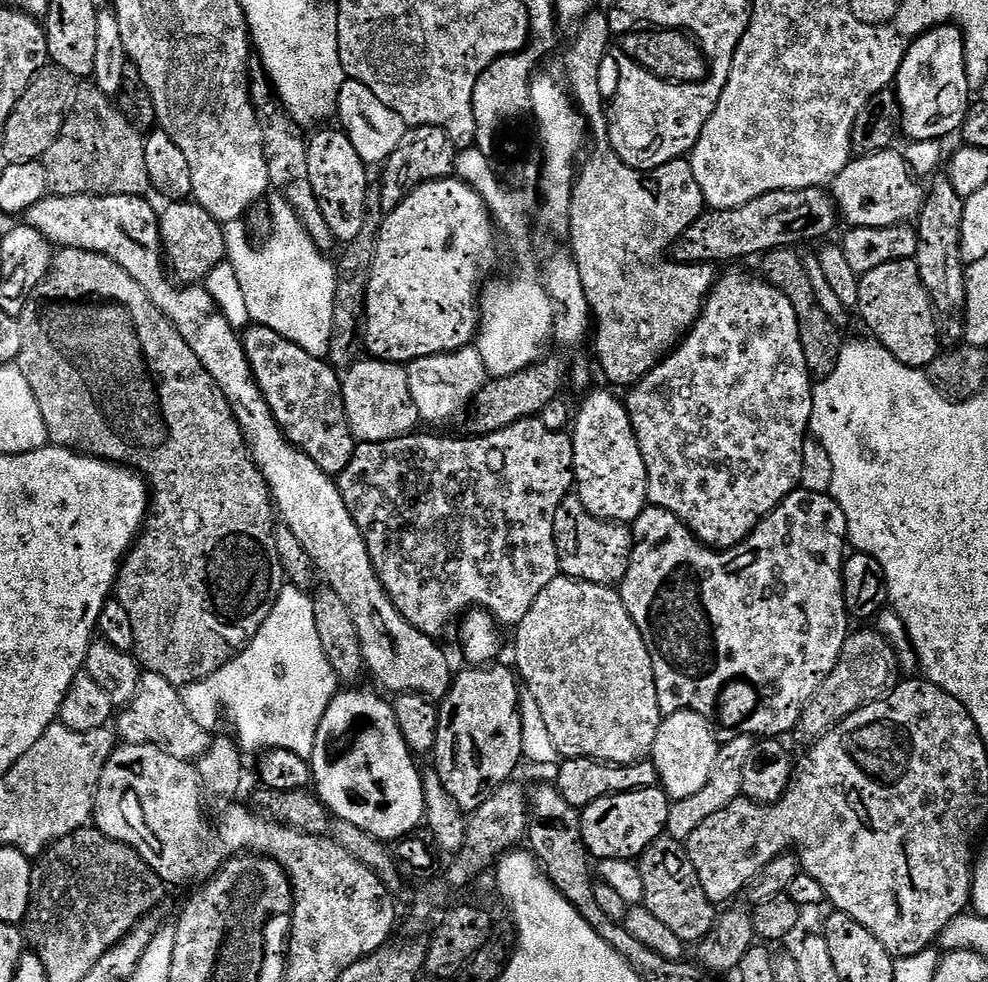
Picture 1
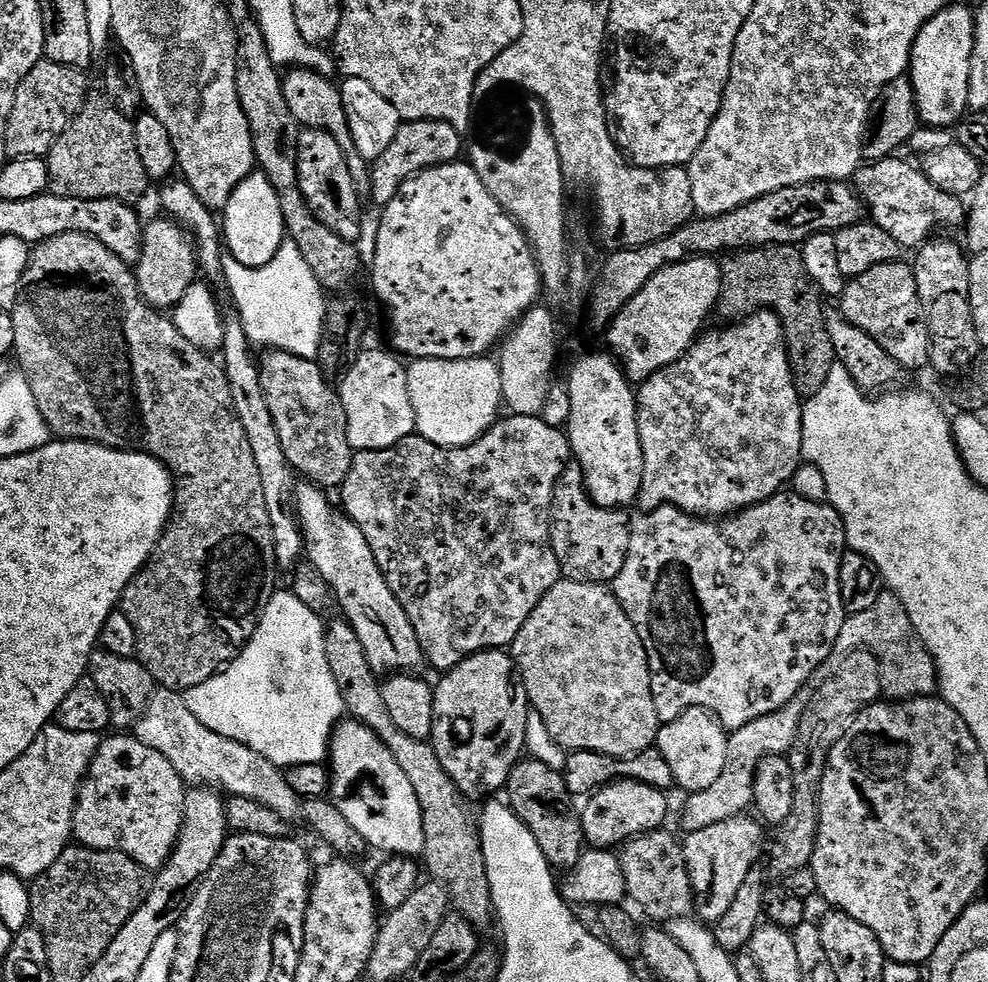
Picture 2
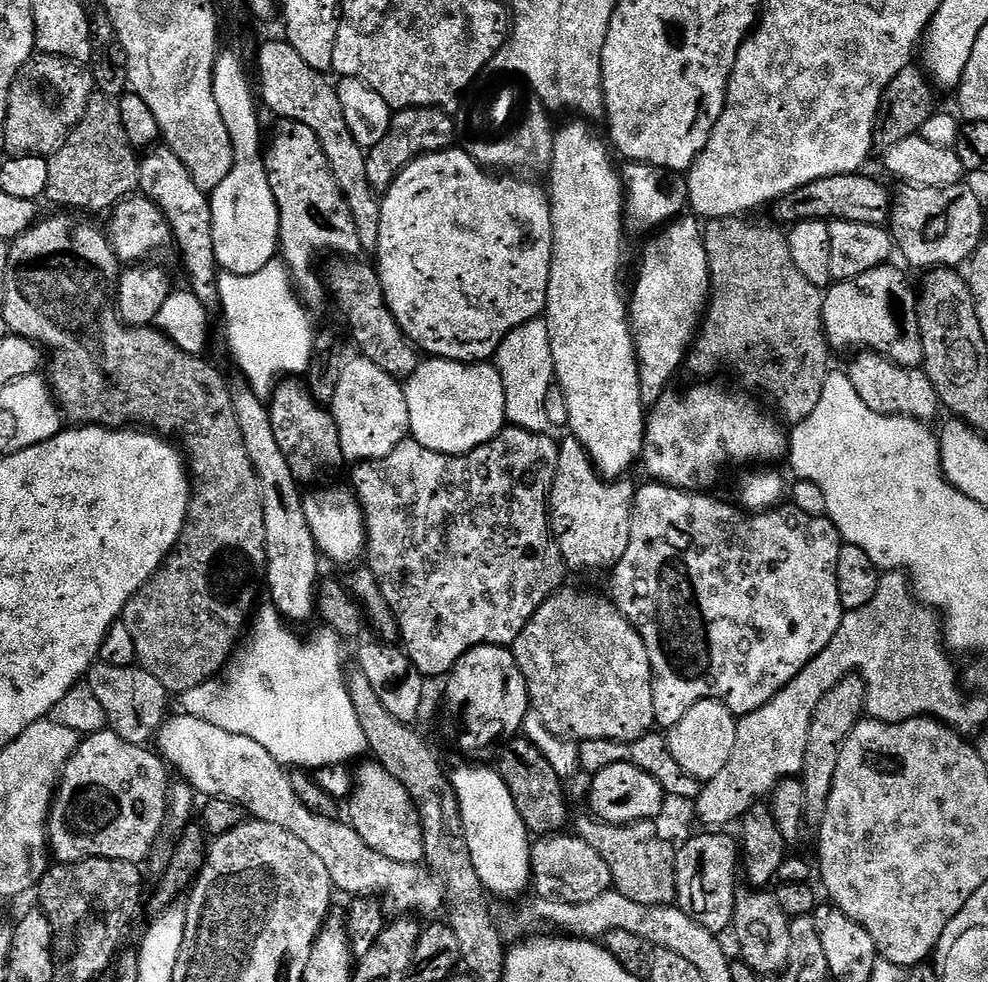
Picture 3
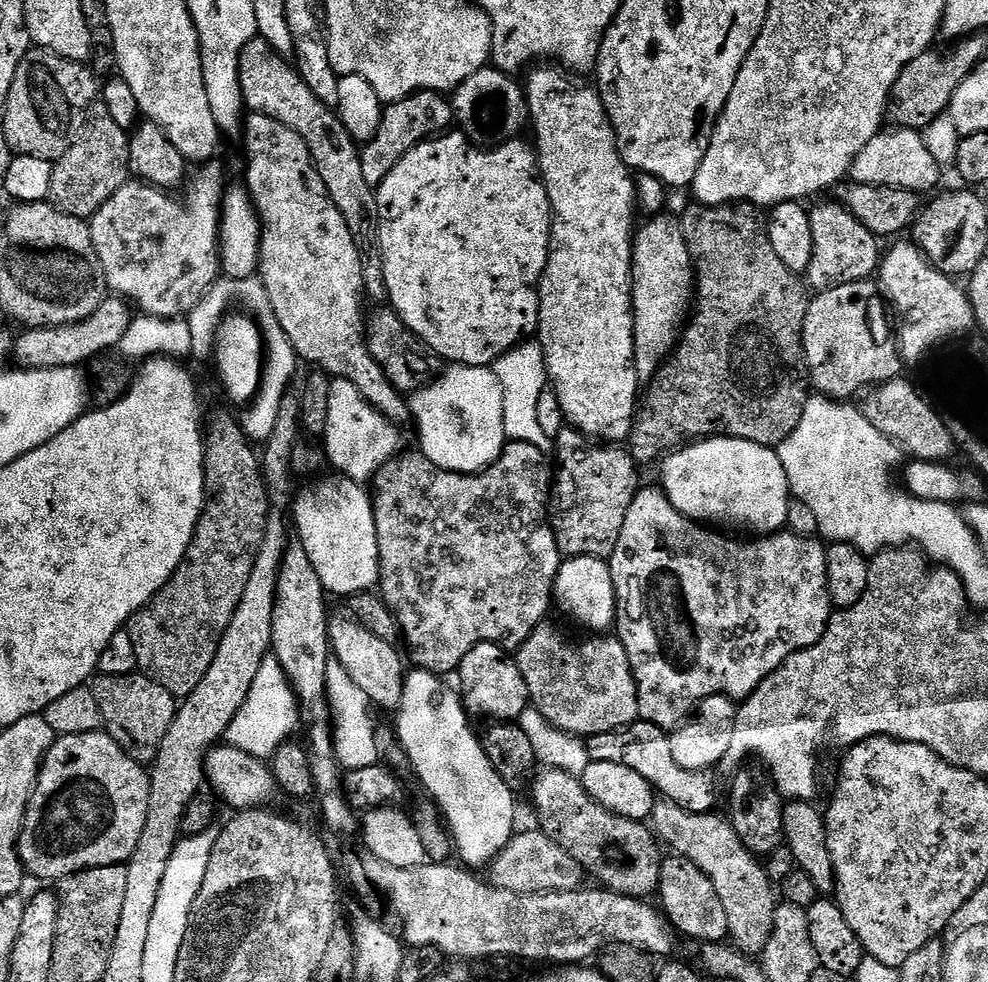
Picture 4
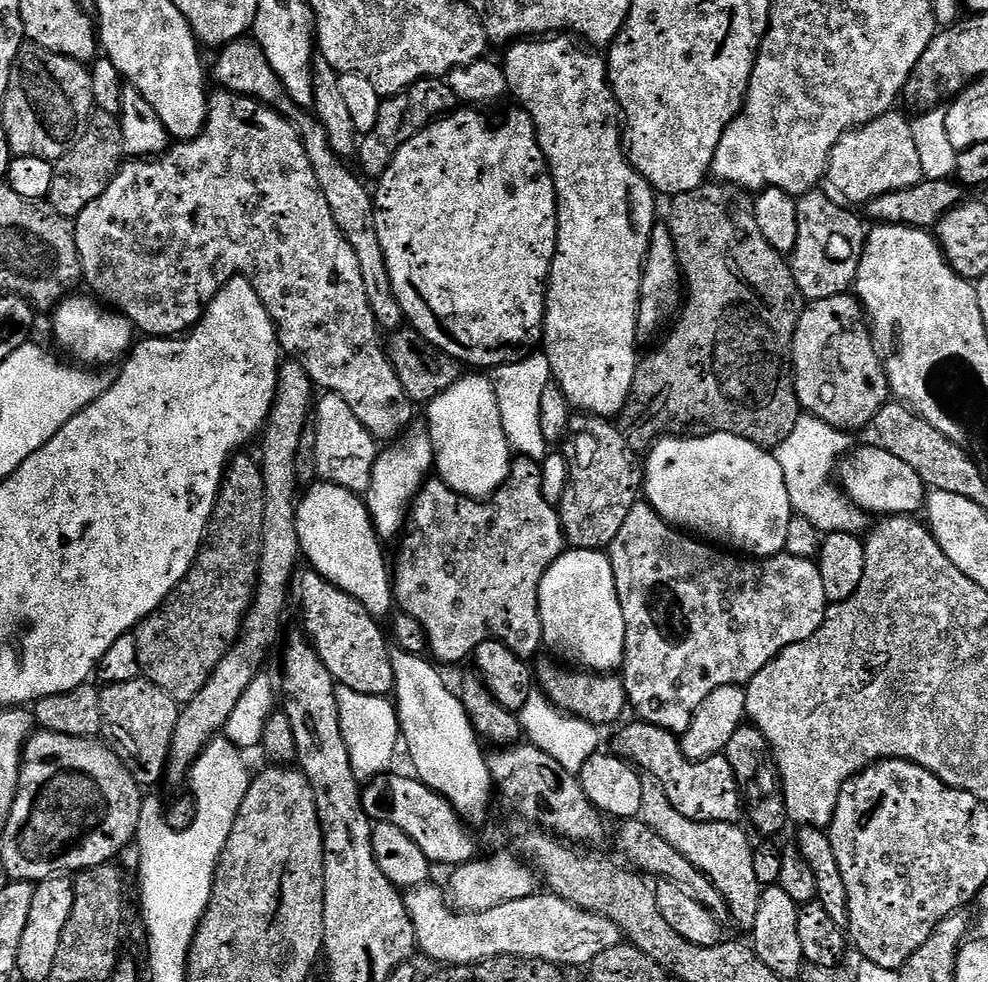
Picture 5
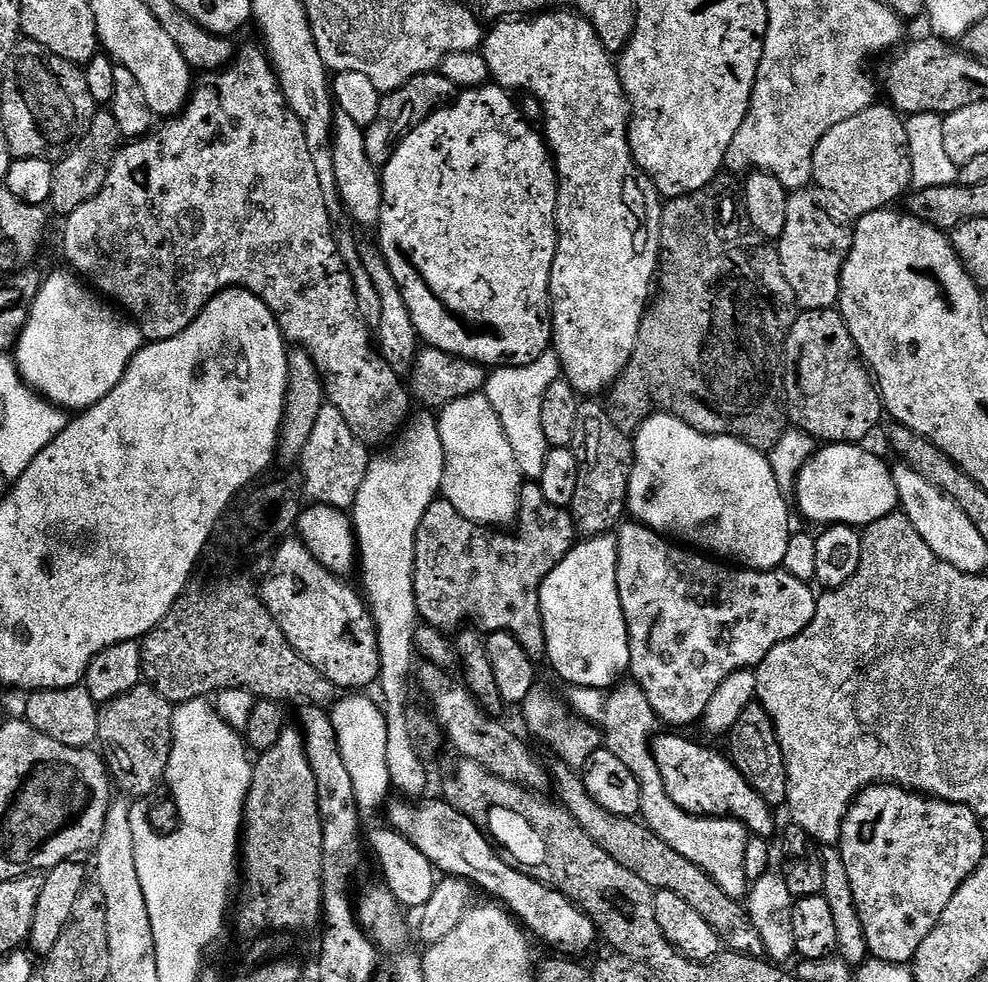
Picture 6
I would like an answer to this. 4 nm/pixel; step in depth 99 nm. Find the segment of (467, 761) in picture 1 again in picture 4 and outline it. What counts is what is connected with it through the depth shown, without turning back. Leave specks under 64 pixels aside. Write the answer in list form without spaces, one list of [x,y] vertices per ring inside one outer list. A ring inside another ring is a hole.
[[[500,644],[474,646],[460,663],[459,676],[464,707],[473,717],[485,716],[488,722],[516,722],[530,706],[526,678],[522,678],[515,659]]]

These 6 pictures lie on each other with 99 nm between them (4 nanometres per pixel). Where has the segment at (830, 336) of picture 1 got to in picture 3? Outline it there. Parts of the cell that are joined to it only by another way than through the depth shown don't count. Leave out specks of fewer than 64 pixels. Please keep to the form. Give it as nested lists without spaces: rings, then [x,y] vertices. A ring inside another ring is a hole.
[[[728,216],[725,220],[709,220],[703,226],[705,228],[702,239],[706,246],[706,258],[710,262],[712,291],[708,297],[708,307],[704,314],[702,327],[694,341],[694,347],[686,357],[687,371],[692,371],[696,378],[712,378],[715,377],[712,376],[715,372],[729,368],[730,371],[737,372],[744,379],[745,386],[743,385],[743,387],[745,389],[757,388],[758,391],[765,392],[776,403],[777,409],[775,408],[775,411],[789,425],[801,424],[810,414],[814,414],[814,406],[818,406],[818,398],[822,398],[822,386],[826,386],[826,378],[830,371],[830,365],[828,365],[830,349],[824,333],[824,292],[818,286],[814,286],[814,282],[808,281],[802,275],[802,270],[798,270],[798,266],[794,266],[794,258],[790,258],[787,235],[779,227],[771,226],[772,228],[767,228],[764,224],[751,224],[748,218],[739,216]]]

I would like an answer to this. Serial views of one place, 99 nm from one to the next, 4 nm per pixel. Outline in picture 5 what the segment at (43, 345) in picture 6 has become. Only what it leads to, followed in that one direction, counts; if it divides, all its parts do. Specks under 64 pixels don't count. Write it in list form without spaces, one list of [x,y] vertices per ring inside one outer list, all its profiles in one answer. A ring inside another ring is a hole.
[[[80,295],[69,296],[68,299],[60,301],[54,309],[56,317],[52,320],[52,332],[56,335],[57,342],[73,356],[73,361],[84,366],[108,366],[104,364],[112,364],[116,359],[119,361],[134,344],[131,322],[115,310],[105,310],[91,295]]]

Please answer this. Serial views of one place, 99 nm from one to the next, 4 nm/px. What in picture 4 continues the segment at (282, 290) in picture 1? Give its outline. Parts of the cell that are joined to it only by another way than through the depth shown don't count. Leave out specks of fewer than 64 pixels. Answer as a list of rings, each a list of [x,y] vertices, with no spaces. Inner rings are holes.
[[[221,278],[208,289],[208,295],[204,297],[202,307],[188,320],[190,342],[192,343],[191,355],[193,357],[211,357],[213,355],[216,329],[220,327],[221,320],[224,319],[226,313],[231,309],[228,307],[235,300],[241,300],[249,308],[245,309],[258,317],[260,331],[264,337],[266,359],[264,362],[264,374],[260,377],[260,390],[256,393],[255,400],[251,401],[249,408],[252,409],[245,416],[241,415],[239,417],[240,429],[248,435],[248,439],[252,441],[253,445],[263,446],[270,438],[270,434],[274,434],[274,422],[277,421],[277,408],[285,398],[286,391],[288,390],[286,388],[296,376],[298,357],[294,346],[290,342],[290,338],[286,338],[286,334],[282,330],[278,318],[272,313],[272,308],[268,304],[268,295],[259,279],[229,280]]]

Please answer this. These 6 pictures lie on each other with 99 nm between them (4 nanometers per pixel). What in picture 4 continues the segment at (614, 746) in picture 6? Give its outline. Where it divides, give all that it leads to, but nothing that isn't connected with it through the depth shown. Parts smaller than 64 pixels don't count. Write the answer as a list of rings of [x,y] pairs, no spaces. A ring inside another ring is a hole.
[[[667,802],[652,806],[650,827],[665,845],[672,847],[677,856],[683,856],[714,886],[722,910],[726,910],[727,939],[745,956],[759,957],[772,933],[772,923],[778,903],[778,892],[768,876],[765,865],[738,838],[731,823],[723,815],[694,814]]]

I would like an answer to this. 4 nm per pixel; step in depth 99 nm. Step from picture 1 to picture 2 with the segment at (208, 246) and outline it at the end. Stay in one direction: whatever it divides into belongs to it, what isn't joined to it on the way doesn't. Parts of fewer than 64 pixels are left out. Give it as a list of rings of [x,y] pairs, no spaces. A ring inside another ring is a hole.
[[[171,218],[152,220],[143,225],[140,258],[134,265],[142,298],[157,310],[172,310],[182,302],[186,290],[197,283],[196,246],[188,230]]]

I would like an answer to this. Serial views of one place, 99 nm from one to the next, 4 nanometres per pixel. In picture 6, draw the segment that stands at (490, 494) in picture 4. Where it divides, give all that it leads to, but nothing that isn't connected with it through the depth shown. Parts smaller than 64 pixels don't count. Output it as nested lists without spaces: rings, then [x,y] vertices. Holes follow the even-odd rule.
[[[528,482],[520,489],[520,506],[518,511],[518,519],[515,521],[514,529],[516,533],[513,536],[503,536],[503,531],[486,530],[485,525],[475,524],[473,520],[467,520],[458,510],[454,510],[454,506],[450,506],[450,502],[443,498],[437,498],[432,501],[432,505],[426,510],[426,514],[422,514],[422,522],[416,531],[416,549],[414,550],[414,574],[412,581],[414,582],[414,598],[416,599],[416,611],[419,619],[425,624],[434,626],[438,631],[445,634],[455,633],[457,630],[463,629],[464,624],[469,620],[469,625],[475,626],[481,633],[489,632],[508,632],[514,638],[518,638],[518,642],[522,642],[522,650],[526,650],[526,654],[533,658],[540,658],[545,655],[543,622],[540,617],[539,610],[539,590],[543,584],[543,580],[547,578],[552,570],[571,551],[574,541],[577,539],[578,533],[572,524],[571,515],[563,507],[551,504],[543,497],[542,490],[536,482]]]

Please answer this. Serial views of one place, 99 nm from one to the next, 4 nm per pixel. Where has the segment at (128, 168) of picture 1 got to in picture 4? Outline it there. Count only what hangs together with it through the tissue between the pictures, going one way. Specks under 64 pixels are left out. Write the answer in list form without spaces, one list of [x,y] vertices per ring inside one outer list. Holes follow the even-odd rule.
[[[94,102],[89,106],[84,131],[74,146],[70,146],[70,150],[66,150],[66,154],[53,163],[48,195],[52,207],[87,221],[107,200],[114,198],[117,190],[130,179],[129,139],[129,133],[124,132],[114,118],[110,118],[110,110],[103,102]]]

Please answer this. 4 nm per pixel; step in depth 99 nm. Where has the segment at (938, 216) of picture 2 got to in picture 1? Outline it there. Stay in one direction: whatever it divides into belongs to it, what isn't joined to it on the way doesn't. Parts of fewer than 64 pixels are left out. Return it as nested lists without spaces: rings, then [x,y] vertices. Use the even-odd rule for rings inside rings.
[[[887,148],[849,160],[846,167],[830,182],[830,195],[836,204],[839,219],[843,223],[845,220],[845,225],[854,228],[885,228],[912,222],[919,217],[926,192],[916,184],[919,184],[917,177],[913,176],[903,155]]]

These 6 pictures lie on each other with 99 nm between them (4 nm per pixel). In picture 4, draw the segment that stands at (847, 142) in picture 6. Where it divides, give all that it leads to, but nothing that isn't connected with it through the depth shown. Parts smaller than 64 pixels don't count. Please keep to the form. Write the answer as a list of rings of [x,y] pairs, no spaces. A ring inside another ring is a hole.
[[[892,128],[881,130],[874,138],[870,138],[870,142],[866,142],[866,146],[862,146],[862,150],[854,158],[850,176],[858,184],[881,184],[928,194],[939,182],[940,172],[942,165],[936,161],[934,154],[930,154],[930,150],[926,150],[924,137],[917,129]]]

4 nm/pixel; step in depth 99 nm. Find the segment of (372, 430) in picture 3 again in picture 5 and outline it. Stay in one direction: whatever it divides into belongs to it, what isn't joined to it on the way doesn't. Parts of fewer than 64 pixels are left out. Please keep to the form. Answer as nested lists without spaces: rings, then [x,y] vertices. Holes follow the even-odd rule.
[[[324,392],[321,397],[314,404],[316,475],[321,481],[337,484],[348,491],[367,493],[378,455],[378,441],[366,426],[362,426],[362,422],[358,422],[358,418],[354,418],[354,410],[346,406],[342,397],[333,392]]]

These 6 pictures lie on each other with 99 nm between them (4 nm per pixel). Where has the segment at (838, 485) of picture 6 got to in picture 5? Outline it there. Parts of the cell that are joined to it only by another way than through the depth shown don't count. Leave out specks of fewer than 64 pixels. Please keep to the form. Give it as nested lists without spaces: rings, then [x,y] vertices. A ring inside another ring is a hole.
[[[879,446],[849,451],[838,465],[839,487],[845,496],[865,513],[877,512],[877,517],[912,516],[926,504],[926,486],[906,462],[894,458],[890,450]]]

